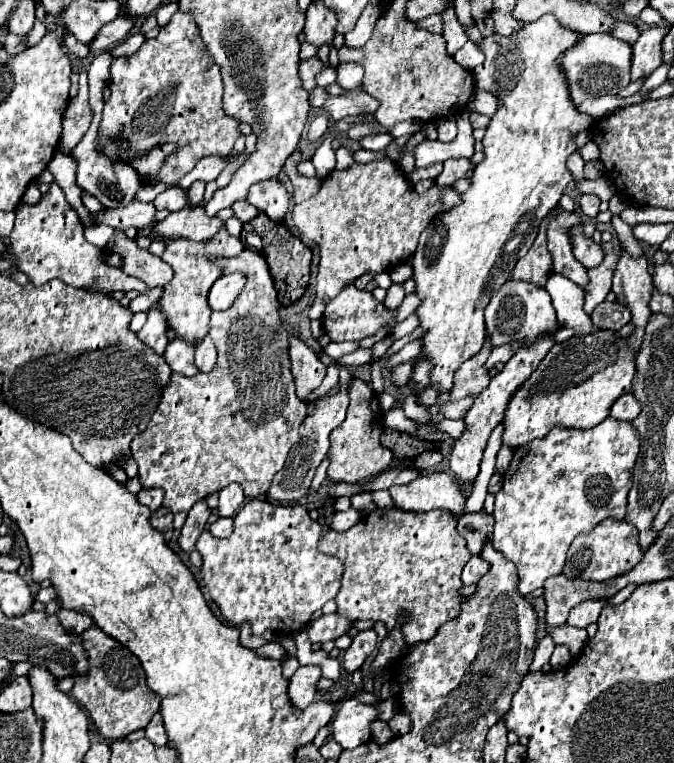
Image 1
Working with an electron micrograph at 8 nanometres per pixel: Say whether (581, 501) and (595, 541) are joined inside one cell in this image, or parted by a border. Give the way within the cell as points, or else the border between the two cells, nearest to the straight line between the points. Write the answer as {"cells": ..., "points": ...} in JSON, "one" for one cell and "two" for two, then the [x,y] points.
{"cells":"two","points":[[562,573],[568,550],[572,542],[580,534],[593,532],[602,520],[614,519],[615,521],[622,521],[625,519]]}

